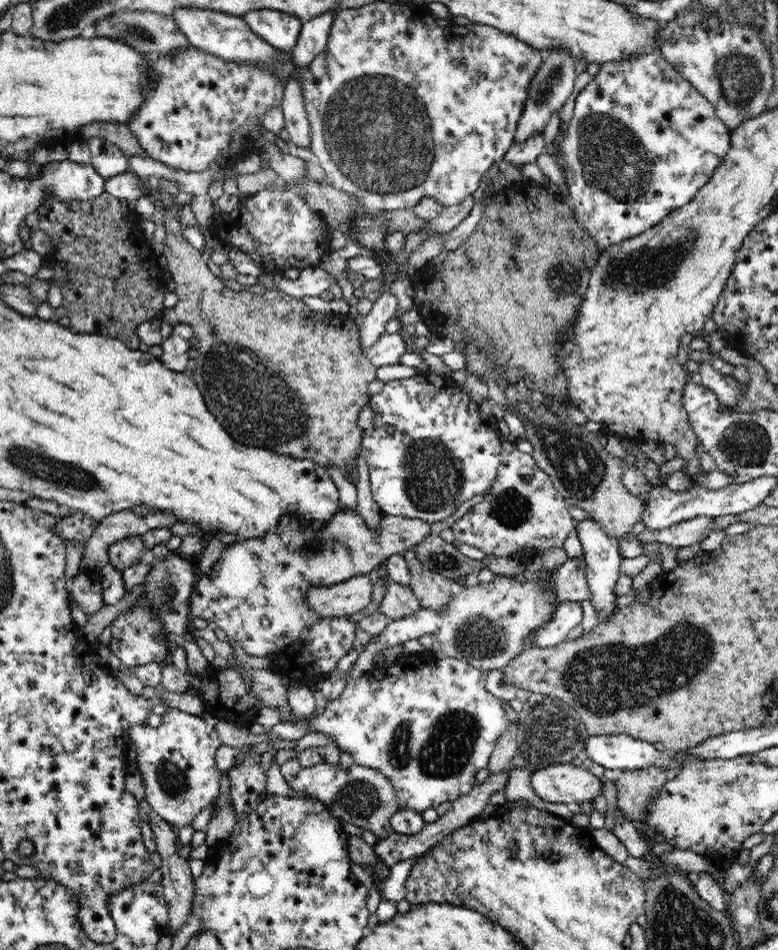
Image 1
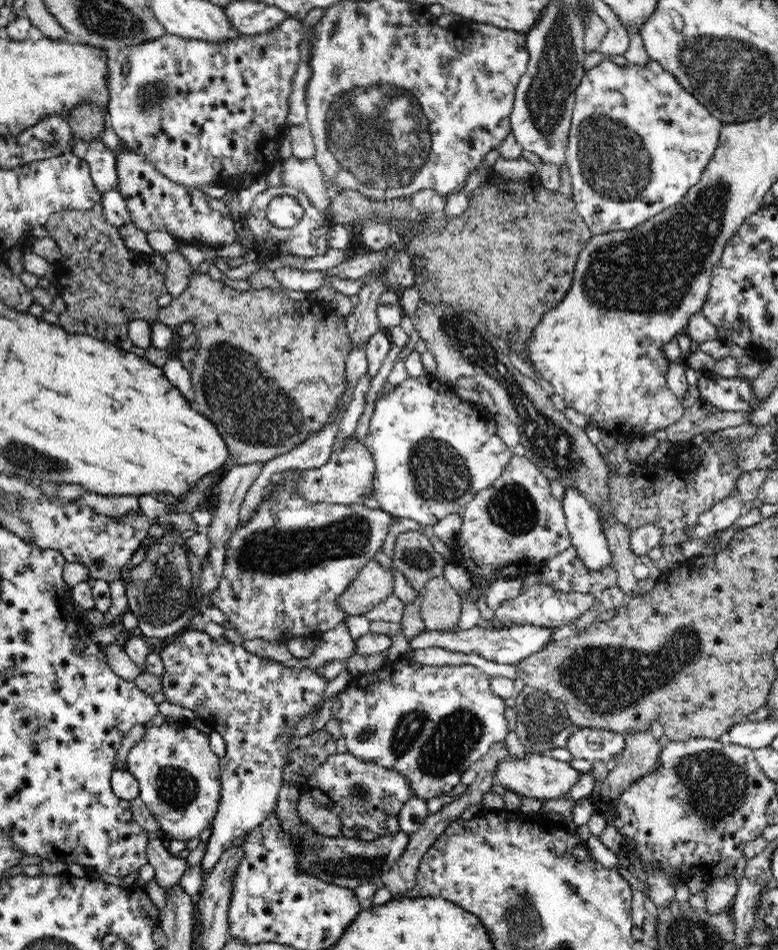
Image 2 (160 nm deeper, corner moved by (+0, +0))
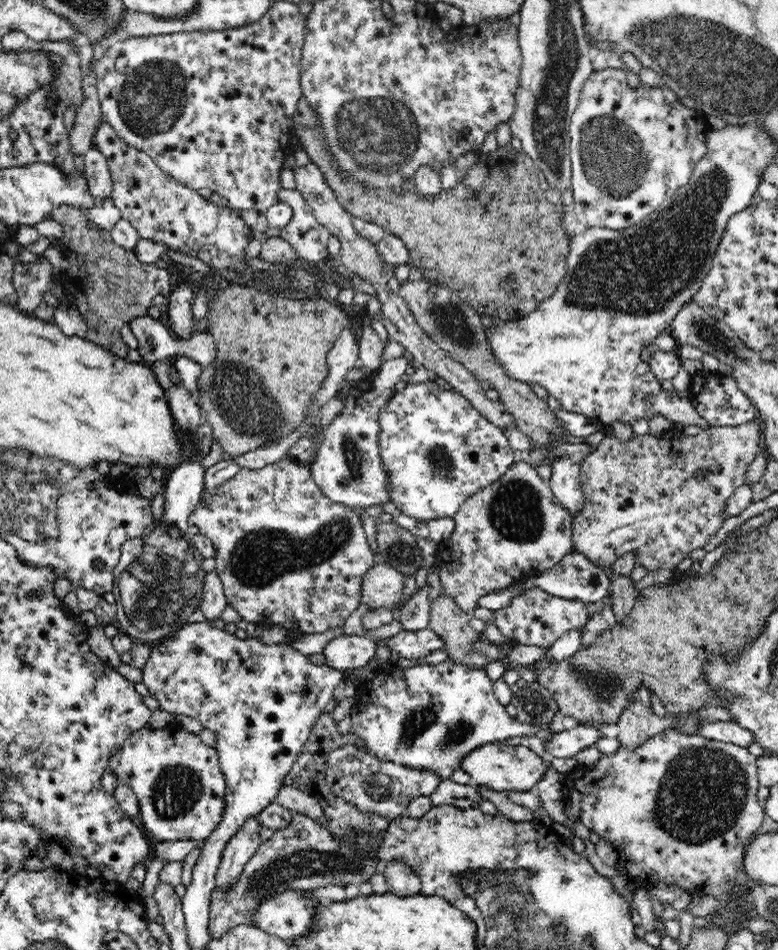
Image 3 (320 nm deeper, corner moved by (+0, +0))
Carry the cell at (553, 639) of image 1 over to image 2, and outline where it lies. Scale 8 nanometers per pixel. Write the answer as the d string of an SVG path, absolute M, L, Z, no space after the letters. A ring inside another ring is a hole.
M526 625L512 626L503 631L489 631L476 627L468 630L459 630L460 632L435 631L425 629L422 634L414 636L409 643L411 650L419 650L431 647L440 647L448 651L476 654L486 660L496 662L496 664L513 664L516 665L522 659L536 654L543 650L544 646L550 642L550 637L554 628L542 628L541 626Z

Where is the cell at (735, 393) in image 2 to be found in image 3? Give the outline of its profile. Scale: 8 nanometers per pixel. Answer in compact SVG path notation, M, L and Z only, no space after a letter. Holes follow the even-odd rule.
M708 374L702 382L702 391L690 392L689 398L694 398L694 405L698 414L707 420L711 426L740 425L756 420L757 408L752 401L737 387L732 377Z

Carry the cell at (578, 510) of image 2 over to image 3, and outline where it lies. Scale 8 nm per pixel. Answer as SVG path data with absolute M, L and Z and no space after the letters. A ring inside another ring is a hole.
M568 455L552 457L550 461L552 475L549 487L555 498L570 511L578 515L584 506L584 491L579 473L579 462L574 462Z

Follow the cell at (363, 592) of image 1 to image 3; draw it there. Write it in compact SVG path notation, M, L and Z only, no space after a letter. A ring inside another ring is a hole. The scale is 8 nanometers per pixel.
M378 562L365 574L361 589L361 604L370 610L396 605L405 588L405 576L393 566Z

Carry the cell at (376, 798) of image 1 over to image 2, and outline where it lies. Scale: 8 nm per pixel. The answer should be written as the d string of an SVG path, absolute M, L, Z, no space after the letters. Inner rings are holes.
M350 751L329 756L324 764L305 775L303 785L320 805L340 818L347 831L354 827L366 828L380 837L401 831L398 820L400 809L413 797L412 786L400 772L361 761Z

